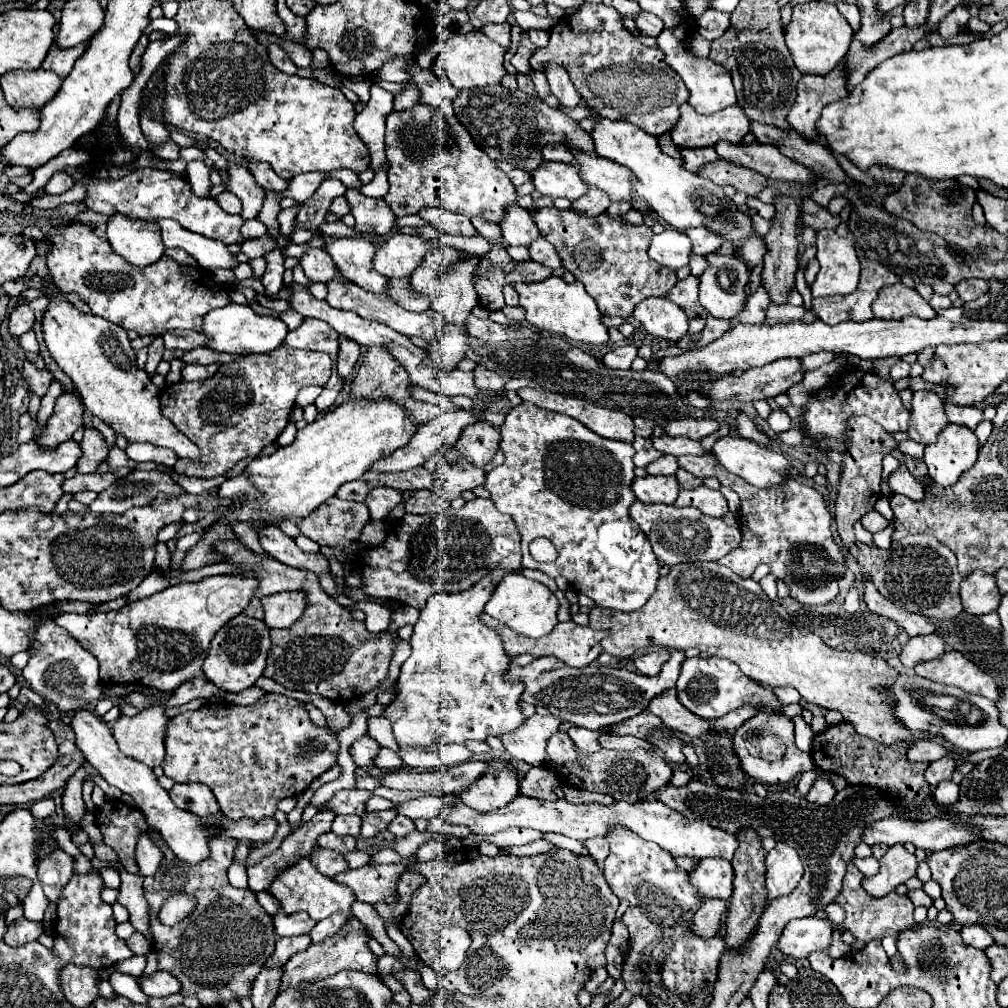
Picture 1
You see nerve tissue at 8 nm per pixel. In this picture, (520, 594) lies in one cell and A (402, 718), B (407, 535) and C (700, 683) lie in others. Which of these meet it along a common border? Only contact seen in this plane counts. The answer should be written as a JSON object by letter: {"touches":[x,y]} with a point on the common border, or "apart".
{"A":{"touches":[490,598]},"B":{"touches":[507,573]},"C":"apart"}

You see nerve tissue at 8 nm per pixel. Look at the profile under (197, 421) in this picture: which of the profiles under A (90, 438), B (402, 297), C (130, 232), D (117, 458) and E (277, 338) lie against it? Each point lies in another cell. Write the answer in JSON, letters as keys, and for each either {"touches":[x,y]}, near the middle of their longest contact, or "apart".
{"A":"apart","B":"apart","C":"apart","D":"apart","E":{"touches":[260,353]}}

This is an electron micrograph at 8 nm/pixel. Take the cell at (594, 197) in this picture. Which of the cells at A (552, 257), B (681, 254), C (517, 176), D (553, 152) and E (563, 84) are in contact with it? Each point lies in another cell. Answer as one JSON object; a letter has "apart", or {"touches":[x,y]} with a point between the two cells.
{"A":"apart","B":"apart","C":"apart","D":"apart","E":"apart"}

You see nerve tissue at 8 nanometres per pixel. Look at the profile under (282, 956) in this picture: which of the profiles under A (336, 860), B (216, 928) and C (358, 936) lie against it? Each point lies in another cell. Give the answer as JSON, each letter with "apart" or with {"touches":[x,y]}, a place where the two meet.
{"A":"apart","B":{"touches":[272,952]},"C":{"touches":[297,952]}}

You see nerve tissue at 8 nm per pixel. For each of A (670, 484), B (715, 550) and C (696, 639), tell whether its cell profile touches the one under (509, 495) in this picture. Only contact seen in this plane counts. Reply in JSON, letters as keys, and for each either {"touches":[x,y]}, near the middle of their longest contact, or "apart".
{"A":{"touches":[632,490]},"B":{"touches":[642,531]},"C":{"touches":[636,608]}}

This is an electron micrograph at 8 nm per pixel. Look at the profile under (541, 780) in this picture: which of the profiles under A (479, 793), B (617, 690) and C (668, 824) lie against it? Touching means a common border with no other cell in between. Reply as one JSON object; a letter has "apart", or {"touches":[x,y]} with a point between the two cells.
{"A":{"touches":[518,787]},"B":"apart","C":{"touches":[534,797]}}

